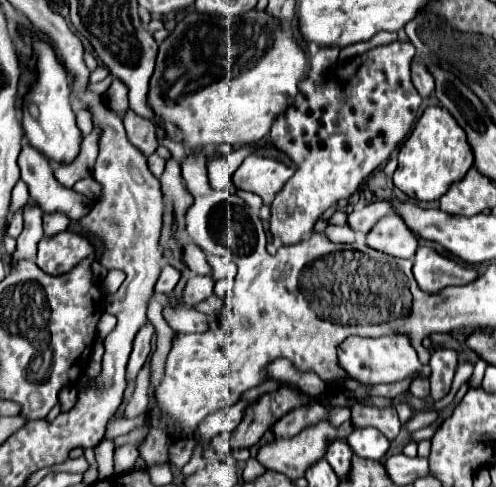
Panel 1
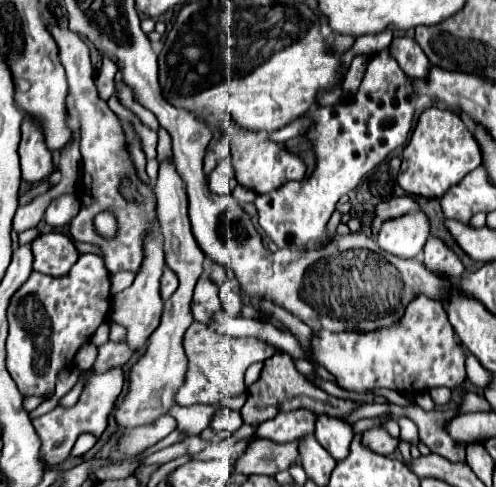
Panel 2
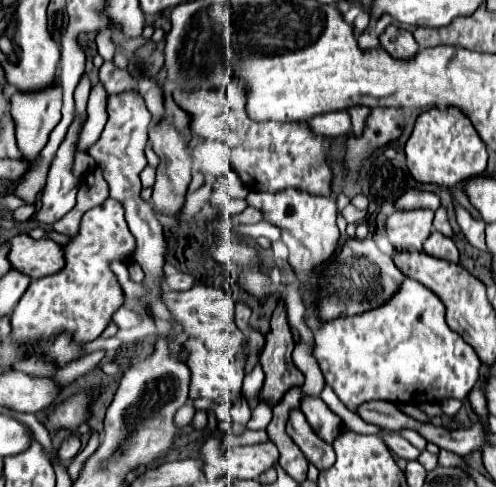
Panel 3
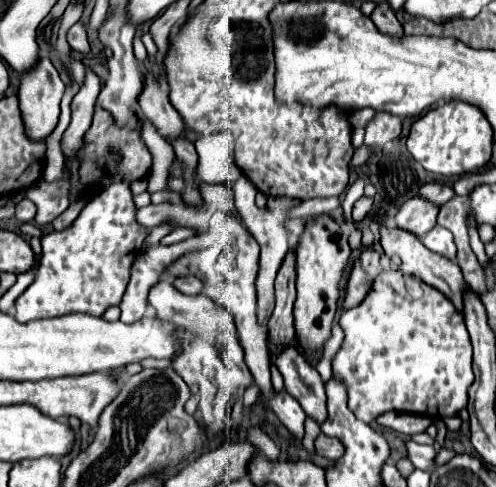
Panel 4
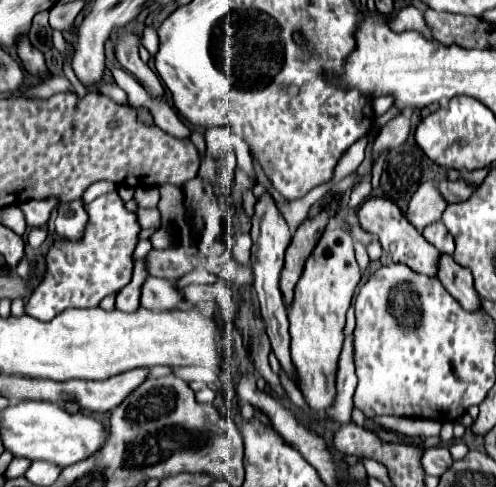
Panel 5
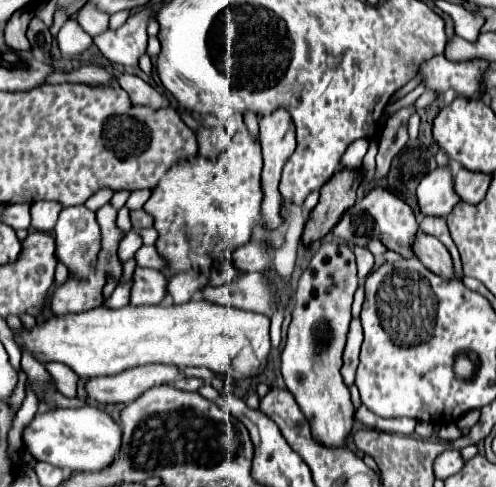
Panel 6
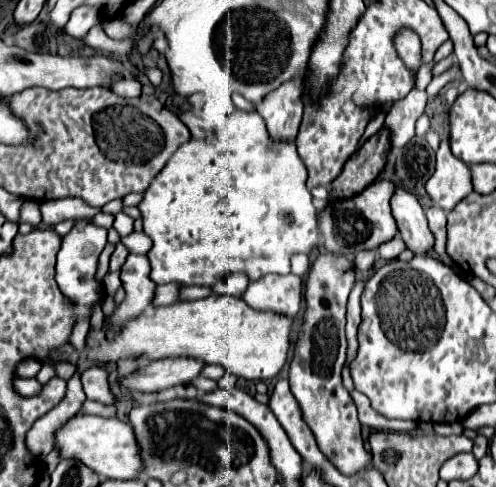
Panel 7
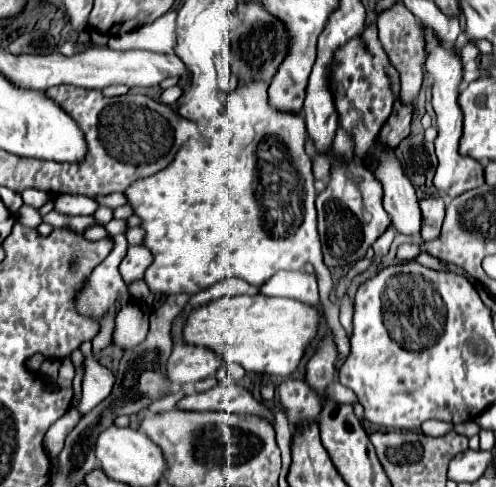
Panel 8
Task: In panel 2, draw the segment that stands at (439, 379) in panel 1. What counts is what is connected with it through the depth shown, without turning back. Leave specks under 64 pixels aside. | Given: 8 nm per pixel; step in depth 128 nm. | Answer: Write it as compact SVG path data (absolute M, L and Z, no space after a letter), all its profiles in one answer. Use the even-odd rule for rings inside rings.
M434 388L434 390L430 390L429 393L436 405L444 405L452 398L450 388Z

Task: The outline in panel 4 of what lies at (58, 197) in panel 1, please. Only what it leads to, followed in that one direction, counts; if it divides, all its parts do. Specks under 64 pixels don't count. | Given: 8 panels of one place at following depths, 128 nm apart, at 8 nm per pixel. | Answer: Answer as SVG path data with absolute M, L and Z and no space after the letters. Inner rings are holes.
M40 58L40 64L36 64L30 72L26 72L20 78L20 88L18 88L18 104L24 116L24 130L28 132L30 140L44 140L52 134L52 130L58 124L60 116L60 100L64 96L64 82L60 80L58 70L52 66L48 58Z

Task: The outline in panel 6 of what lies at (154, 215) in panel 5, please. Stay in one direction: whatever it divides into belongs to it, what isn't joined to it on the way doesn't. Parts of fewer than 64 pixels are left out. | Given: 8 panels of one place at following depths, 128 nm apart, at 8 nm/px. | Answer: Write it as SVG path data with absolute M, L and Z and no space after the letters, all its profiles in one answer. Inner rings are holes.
M132 210L130 212L130 218L132 218L132 228L138 230L138 228L152 228L152 216L146 212L146 210Z

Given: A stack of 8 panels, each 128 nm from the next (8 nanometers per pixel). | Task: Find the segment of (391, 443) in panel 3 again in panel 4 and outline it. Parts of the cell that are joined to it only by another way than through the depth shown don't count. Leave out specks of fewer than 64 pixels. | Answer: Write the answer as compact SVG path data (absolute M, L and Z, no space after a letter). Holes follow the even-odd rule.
M408 440L406 444L406 454L408 454L408 460L420 468L420 470L432 470L434 468L434 448L432 446L422 446L422 444L416 444L412 440Z

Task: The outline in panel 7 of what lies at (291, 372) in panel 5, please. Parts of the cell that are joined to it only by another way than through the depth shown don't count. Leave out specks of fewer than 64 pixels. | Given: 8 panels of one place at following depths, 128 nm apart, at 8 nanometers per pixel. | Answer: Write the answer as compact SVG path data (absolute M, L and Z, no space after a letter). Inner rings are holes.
M292 80L282 84L276 92L270 92L258 106L258 114L264 118L272 140L294 142L302 120L302 82Z

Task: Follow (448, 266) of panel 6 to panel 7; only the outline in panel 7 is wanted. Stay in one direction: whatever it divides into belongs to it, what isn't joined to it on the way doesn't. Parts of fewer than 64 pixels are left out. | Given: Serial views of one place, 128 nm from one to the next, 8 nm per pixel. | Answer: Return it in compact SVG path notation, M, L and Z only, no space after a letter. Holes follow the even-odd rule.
M396 188L396 194L392 196L392 214L398 222L400 238L408 250L418 256L426 256L434 250L432 232L428 230L424 210L414 194L408 194L404 188Z

